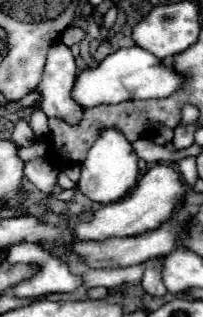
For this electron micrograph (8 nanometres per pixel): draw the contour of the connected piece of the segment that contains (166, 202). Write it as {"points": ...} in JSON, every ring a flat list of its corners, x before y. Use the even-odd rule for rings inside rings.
{"points":[[158,164,158,166,150,168,138,180,136,188,124,200,120,200,116,204,108,204,104,208,100,208,98,212,86,214,88,222,82,222,76,228,76,236,80,240,104,240,110,236,134,236,134,234,158,228,172,214,174,204,182,202,184,190,186,190,186,186,180,182,178,172,174,172,166,164]]}

